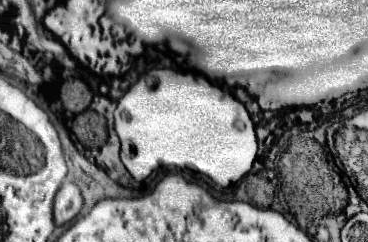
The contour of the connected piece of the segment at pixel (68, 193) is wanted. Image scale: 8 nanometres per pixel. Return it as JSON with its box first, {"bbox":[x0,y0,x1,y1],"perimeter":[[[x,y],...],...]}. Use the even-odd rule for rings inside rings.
{"bbox":[54,182,82,226],"perimeter":[[[64,182],[54,198],[54,222],[56,226],[62,226],[70,222],[82,208],[82,196],[76,184]]]}

